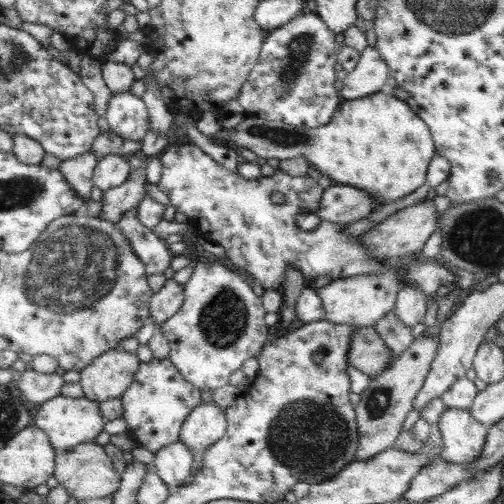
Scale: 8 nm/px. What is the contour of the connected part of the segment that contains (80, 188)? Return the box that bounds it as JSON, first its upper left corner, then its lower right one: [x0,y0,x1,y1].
[59,151,99,201]

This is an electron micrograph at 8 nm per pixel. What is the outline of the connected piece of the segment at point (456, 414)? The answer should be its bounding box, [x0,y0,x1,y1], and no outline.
[435,407,487,472]

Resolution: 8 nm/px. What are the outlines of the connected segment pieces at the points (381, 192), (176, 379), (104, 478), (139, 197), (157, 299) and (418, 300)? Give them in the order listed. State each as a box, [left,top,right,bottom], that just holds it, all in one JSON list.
[[216,91,436,206],[121,358,199,454],[54,443,122,501],[99,165,147,224],[150,279,185,330],[392,283,426,327]]

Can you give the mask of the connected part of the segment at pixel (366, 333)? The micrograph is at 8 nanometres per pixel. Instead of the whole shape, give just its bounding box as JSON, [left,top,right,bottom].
[346,326,390,378]

